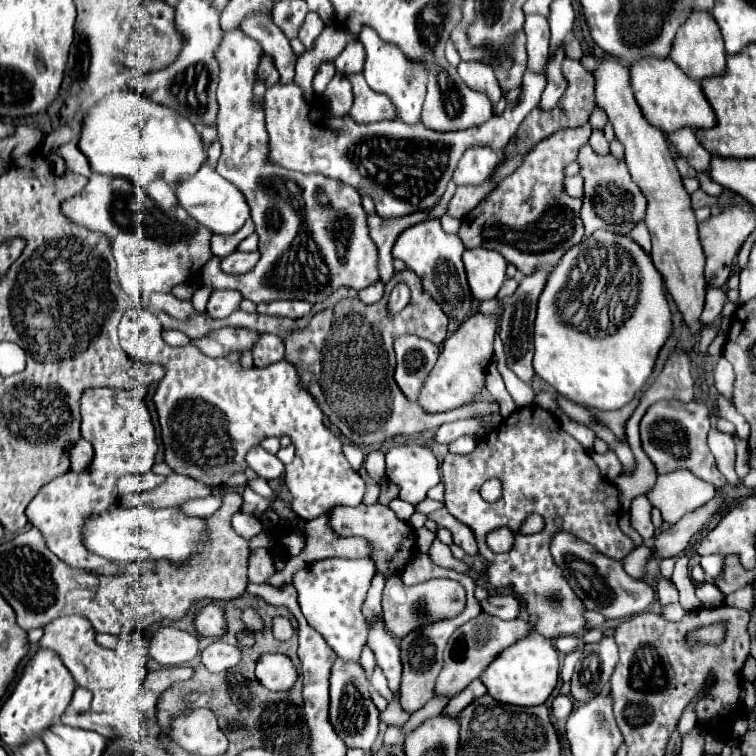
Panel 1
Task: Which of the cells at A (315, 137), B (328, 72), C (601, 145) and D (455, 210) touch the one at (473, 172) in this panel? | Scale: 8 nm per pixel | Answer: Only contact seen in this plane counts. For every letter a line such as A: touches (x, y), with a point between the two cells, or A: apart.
A: touches (469, 149)
B: apart
C: apart
D: touches (473, 185)

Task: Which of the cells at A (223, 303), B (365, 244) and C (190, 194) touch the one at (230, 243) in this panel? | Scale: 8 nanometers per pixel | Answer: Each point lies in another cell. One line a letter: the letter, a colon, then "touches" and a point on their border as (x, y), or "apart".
A: apart
B: touches (253, 223)
C: touches (231, 233)

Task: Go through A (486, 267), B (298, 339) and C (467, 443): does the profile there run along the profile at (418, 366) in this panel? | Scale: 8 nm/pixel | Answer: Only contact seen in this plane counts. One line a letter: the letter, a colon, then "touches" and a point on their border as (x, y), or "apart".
A: apart
B: touches (395, 362)
C: apart

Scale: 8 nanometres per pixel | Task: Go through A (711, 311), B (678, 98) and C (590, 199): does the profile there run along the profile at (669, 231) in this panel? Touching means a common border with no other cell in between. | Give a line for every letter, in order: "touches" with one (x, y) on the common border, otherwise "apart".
A: touches (702, 307)
B: touches (639, 105)
C: touches (638, 187)

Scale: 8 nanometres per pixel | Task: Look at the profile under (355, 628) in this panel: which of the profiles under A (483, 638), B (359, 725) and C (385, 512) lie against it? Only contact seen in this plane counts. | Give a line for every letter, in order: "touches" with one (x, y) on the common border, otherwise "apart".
A: apart
B: touches (347, 662)
C: touches (373, 566)

